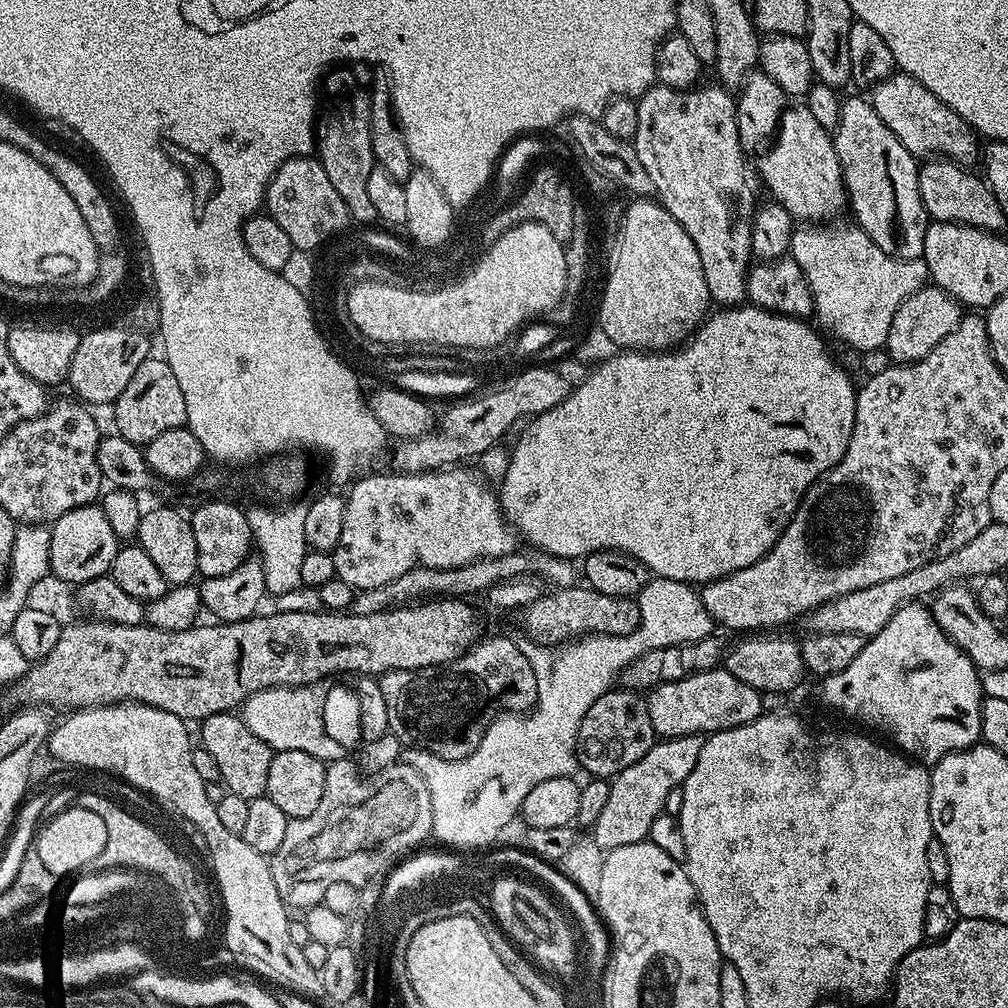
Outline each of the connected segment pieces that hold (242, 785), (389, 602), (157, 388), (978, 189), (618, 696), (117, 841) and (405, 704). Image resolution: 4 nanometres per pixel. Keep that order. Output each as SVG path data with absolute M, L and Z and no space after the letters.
M235 711L210 714L205 720L199 721L199 747L206 749L218 766L219 782L227 791L238 794L238 798L253 800L266 793L266 778L270 775L270 762L273 758L272 747L258 734L253 734L250 726L246 726L243 715Z
M540 549L528 550L528 553L526 553L526 554L524 554L522 552L523 552L522 550L517 550L515 552L512 552L510 555L496 556L494 559L479 560L479 561L476 561L474 563L467 564L466 566L464 566L462 568L441 569L441 568L430 568L430 567L422 567L422 566L417 566L415 568L411 568L411 570L407 571L402 576L400 576L400 578L396 578L394 580L394 582L387 583L386 586L378 586L378 587L374 587L374 588L357 589L353 593L352 607L350 609L351 613L355 616L361 616L362 614L376 614L376 613L387 611L389 608L393 607L395 604L404 604L404 603L407 603L407 602L414 602L414 601L417 601L417 600L422 600L422 599L425 599L425 598L432 598L432 597L435 597L435 596L444 596L444 595L471 596L470 594L476 594L480 591L481 591L480 593L486 592L487 590L489 590L489 588L492 588L494 585L500 584L501 581L510 580L510 579L516 577L516 576L537 575L538 577L540 577L540 579L542 581L544 581L545 585L548 585L549 587L552 587L552 588L555 588L555 589L557 589L557 588L568 589L568 588L575 587L579 583L580 576L579 576L577 567L576 567L576 570L575 570L575 568L571 565L573 563L567 557L560 557L560 556L550 555L548 552L543 552Z
M149 358L134 370L134 378L126 385L126 390L116 399L115 431L131 444L147 446L158 434L166 434L166 430L185 427L186 398L182 394L182 386L178 386L178 378L174 378L174 370L170 370L168 361L163 358Z
M928 158L919 165L918 194L922 194L922 206L933 221L948 220L952 224L969 224L984 232L1003 233L1006 218L994 190L983 175L972 173L971 167L956 164L947 158Z
M623 686L610 690L586 710L582 726L578 726L576 739L576 763L585 768L592 778L611 778L617 776L626 766L638 762L656 741L656 731L650 722L648 701L639 691Z
M80 792L79 807L94 810L106 822L106 842L102 845L104 860L109 869L135 869L137 872L148 872L156 876L165 886L178 895L187 897L188 868L184 860L147 824L136 816L131 816L120 804L115 804L108 796L100 792Z
M488 636L485 640L477 639L463 656L438 668L399 668L385 672L379 677L378 685L386 702L388 731L395 734L401 745L423 748L443 760L461 760L480 745L485 728L497 713L524 714L536 707L538 678L534 678L534 666L523 647L520 649L508 636Z

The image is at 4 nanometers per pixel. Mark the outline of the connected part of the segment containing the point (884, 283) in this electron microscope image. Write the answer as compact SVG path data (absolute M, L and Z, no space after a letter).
M812 222L807 226L797 227L792 233L790 255L794 262L798 262L812 291L815 319L820 319L819 327L829 337L837 336L842 343L857 348L857 353L860 354L884 348L895 311L904 300L929 283L928 267L922 258L895 260L893 256L883 252L855 223L836 223L840 222Z

